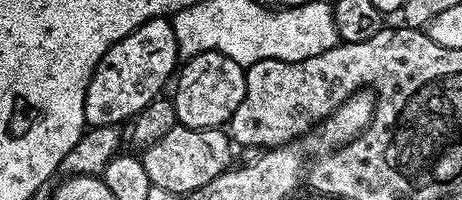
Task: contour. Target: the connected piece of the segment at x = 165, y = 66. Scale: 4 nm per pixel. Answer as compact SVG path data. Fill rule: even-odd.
M159 16L126 34L126 38L106 50L102 62L98 62L90 78L84 103L85 125L101 128L123 125L123 120L131 121L142 110L142 106L157 99L167 84L169 87L180 59L171 19Z

